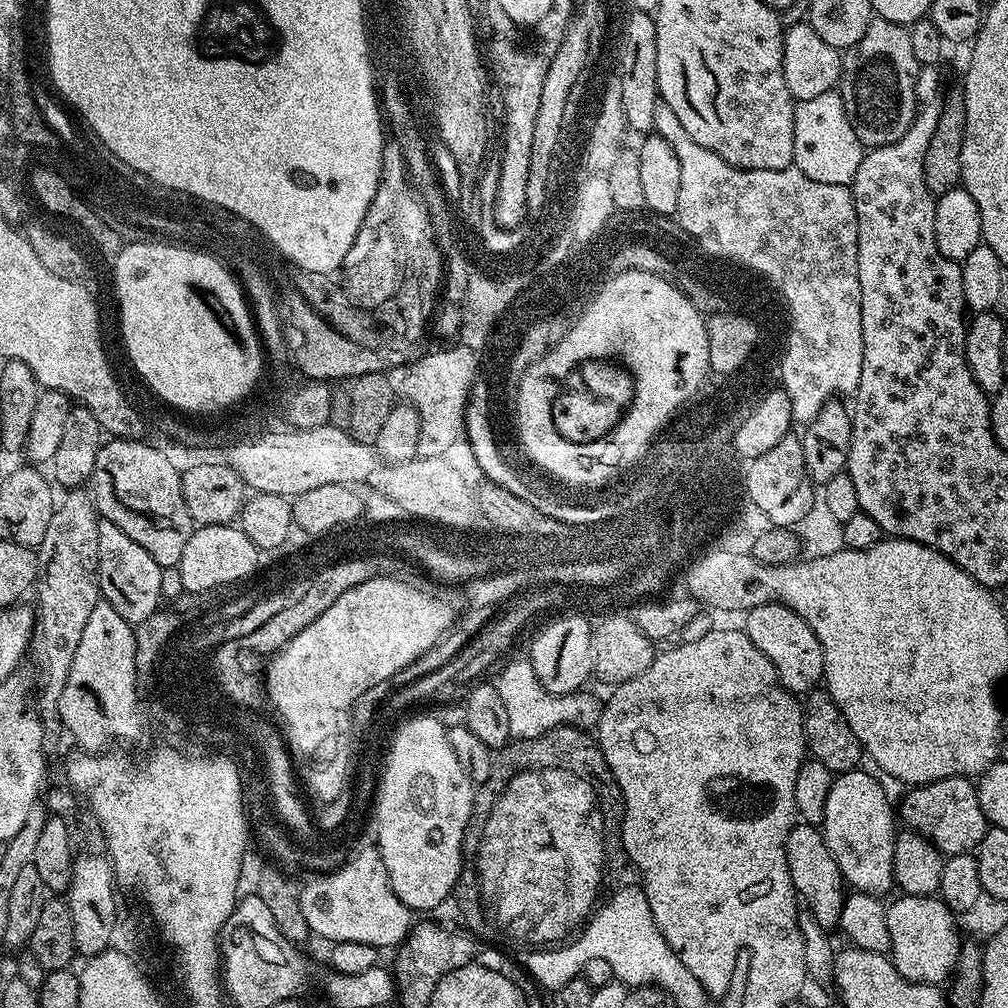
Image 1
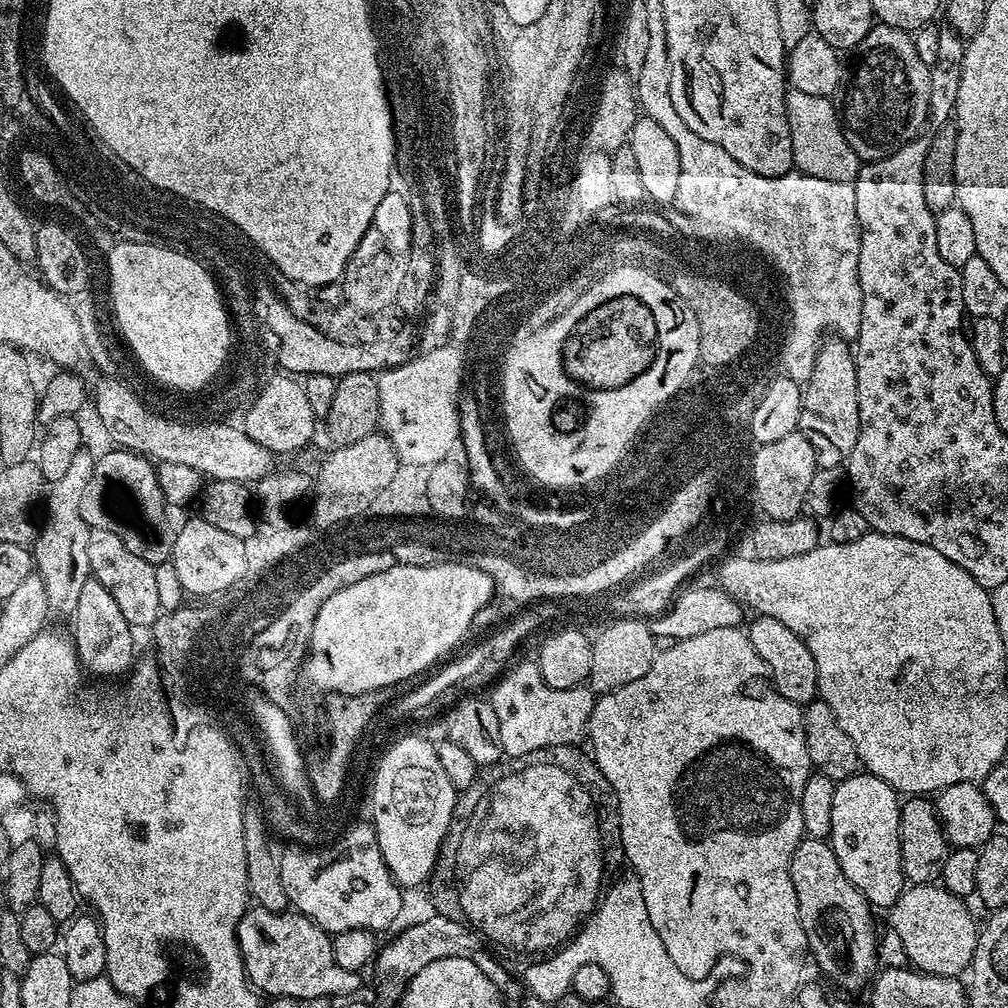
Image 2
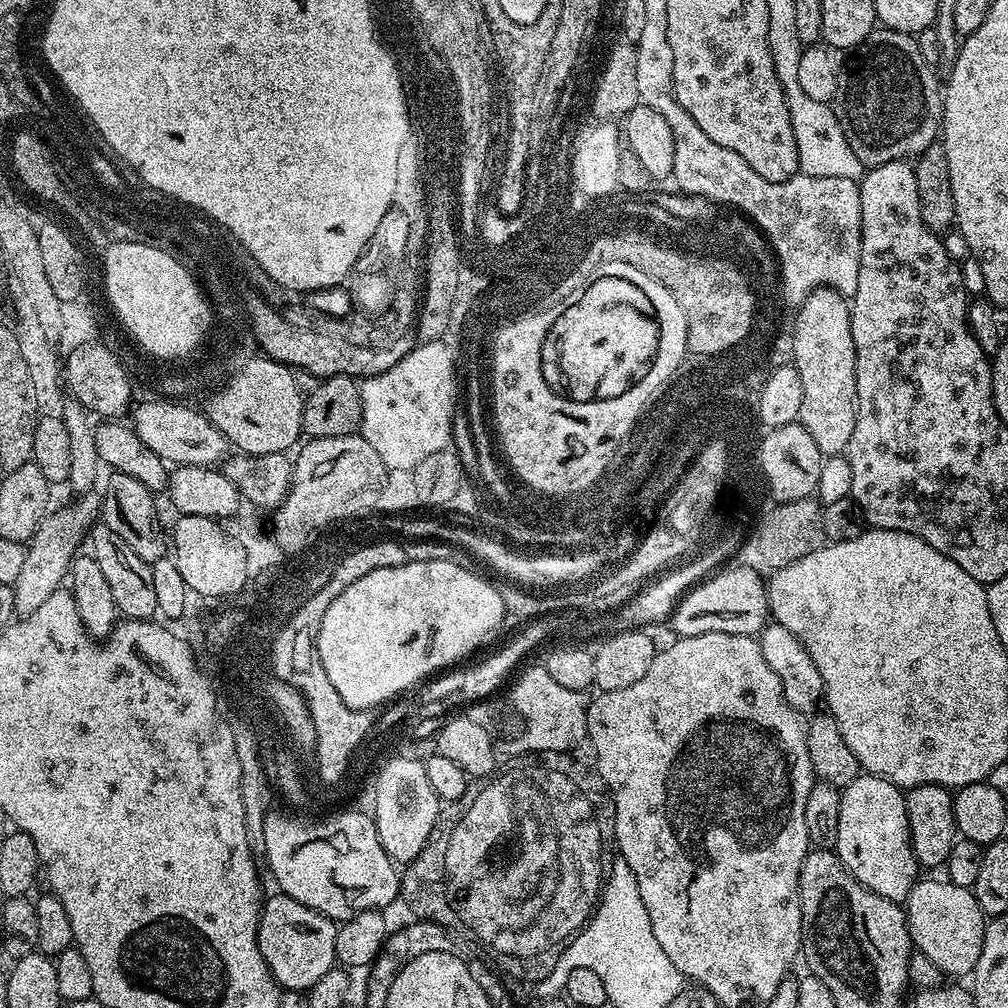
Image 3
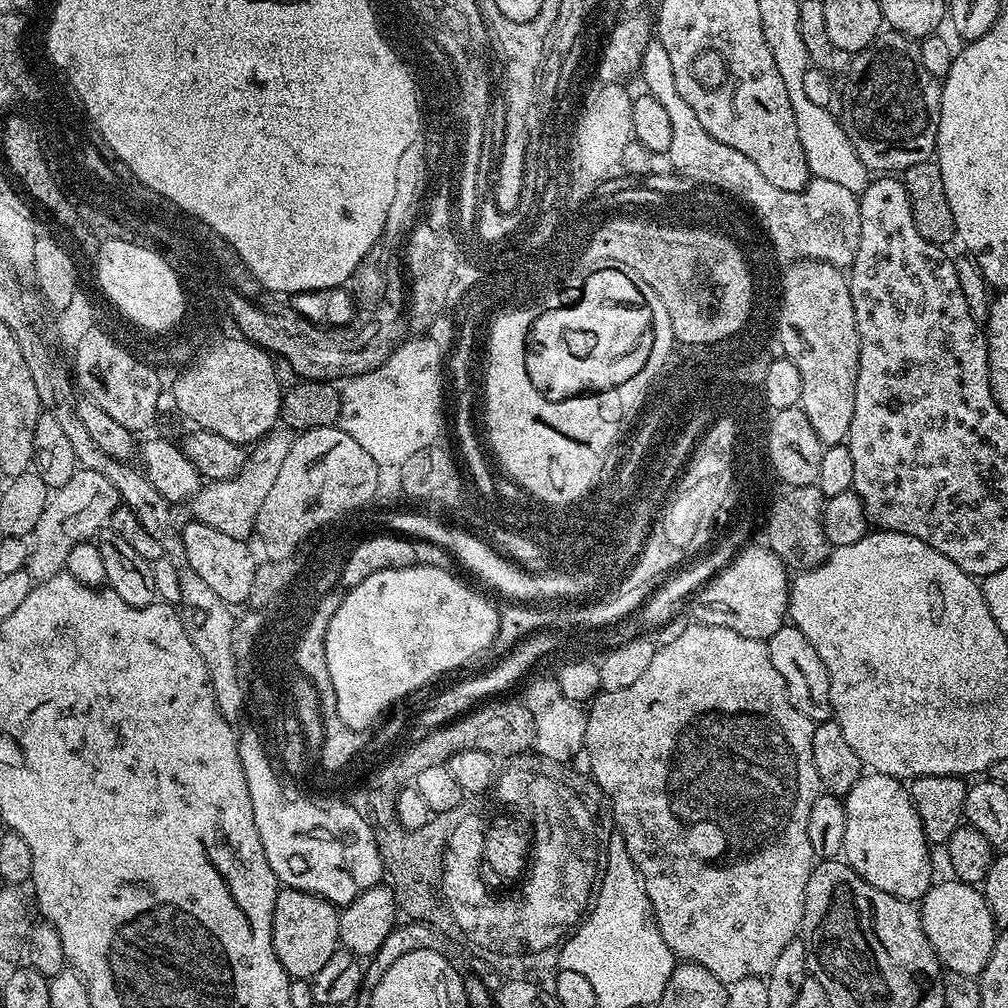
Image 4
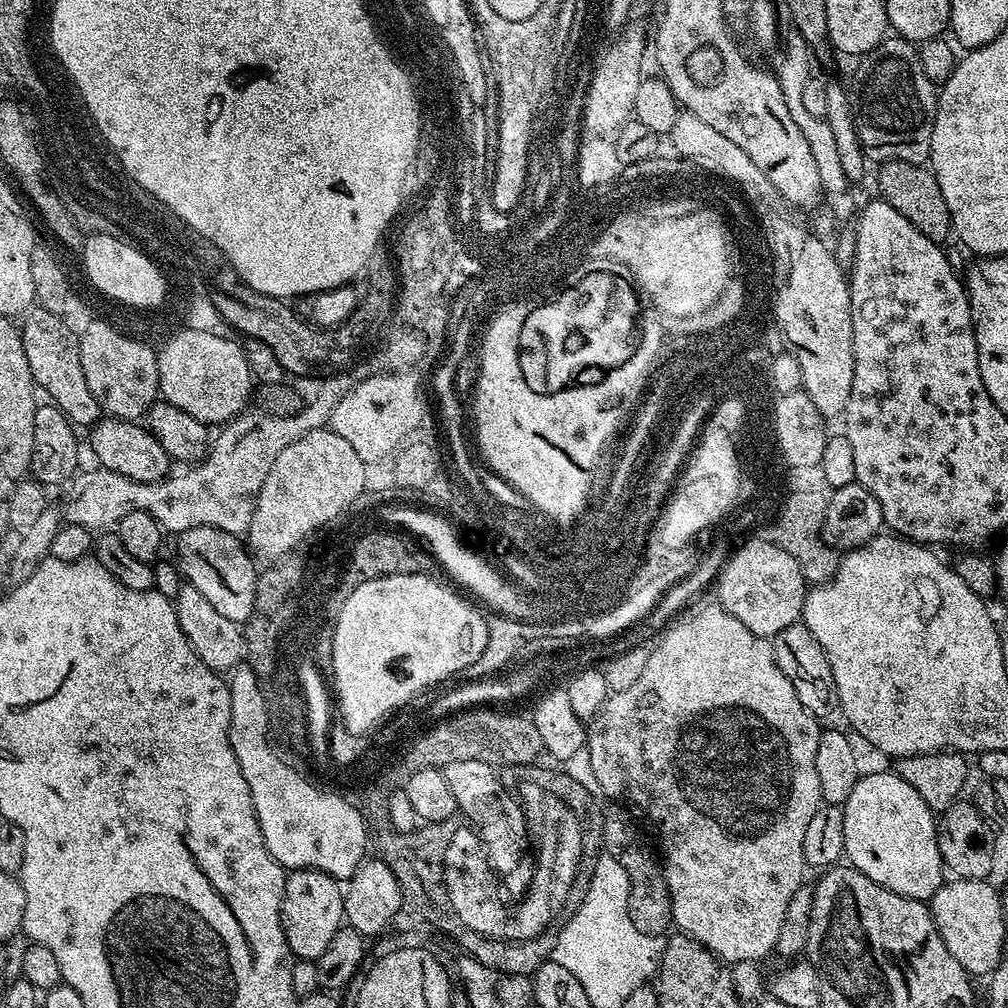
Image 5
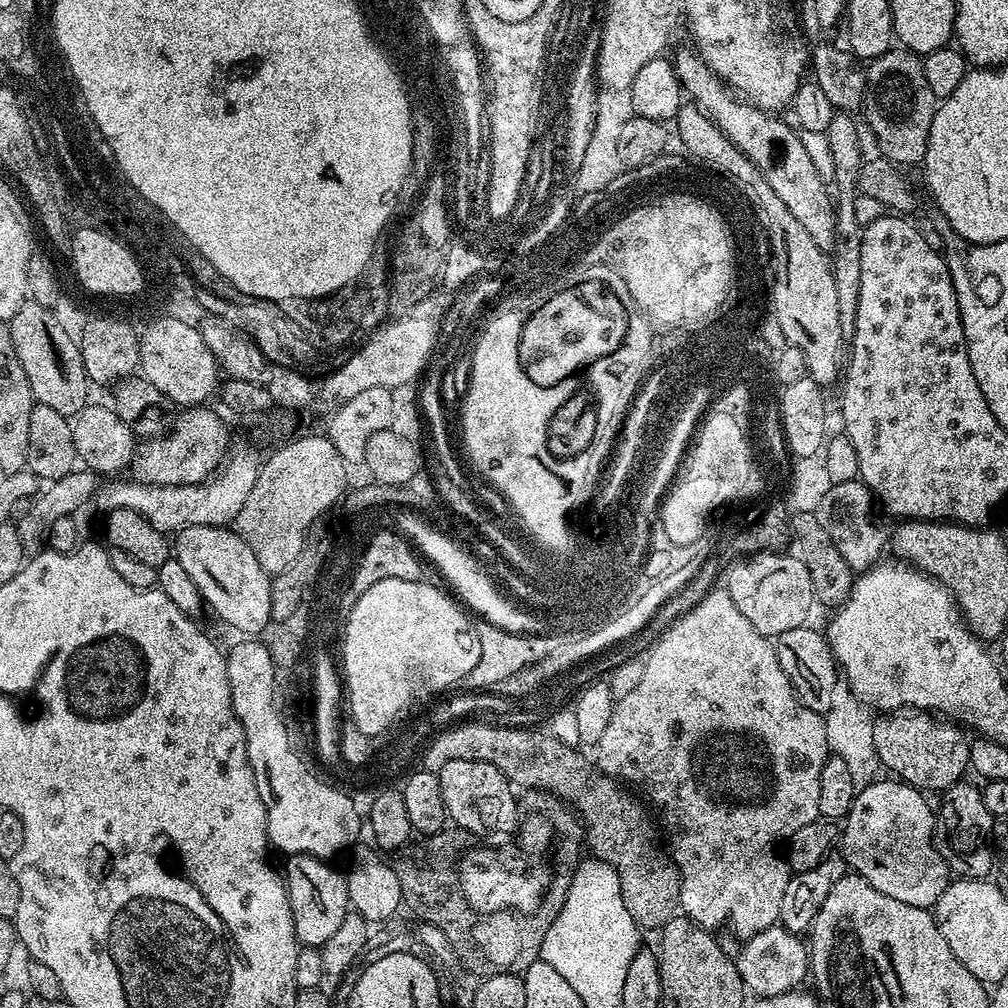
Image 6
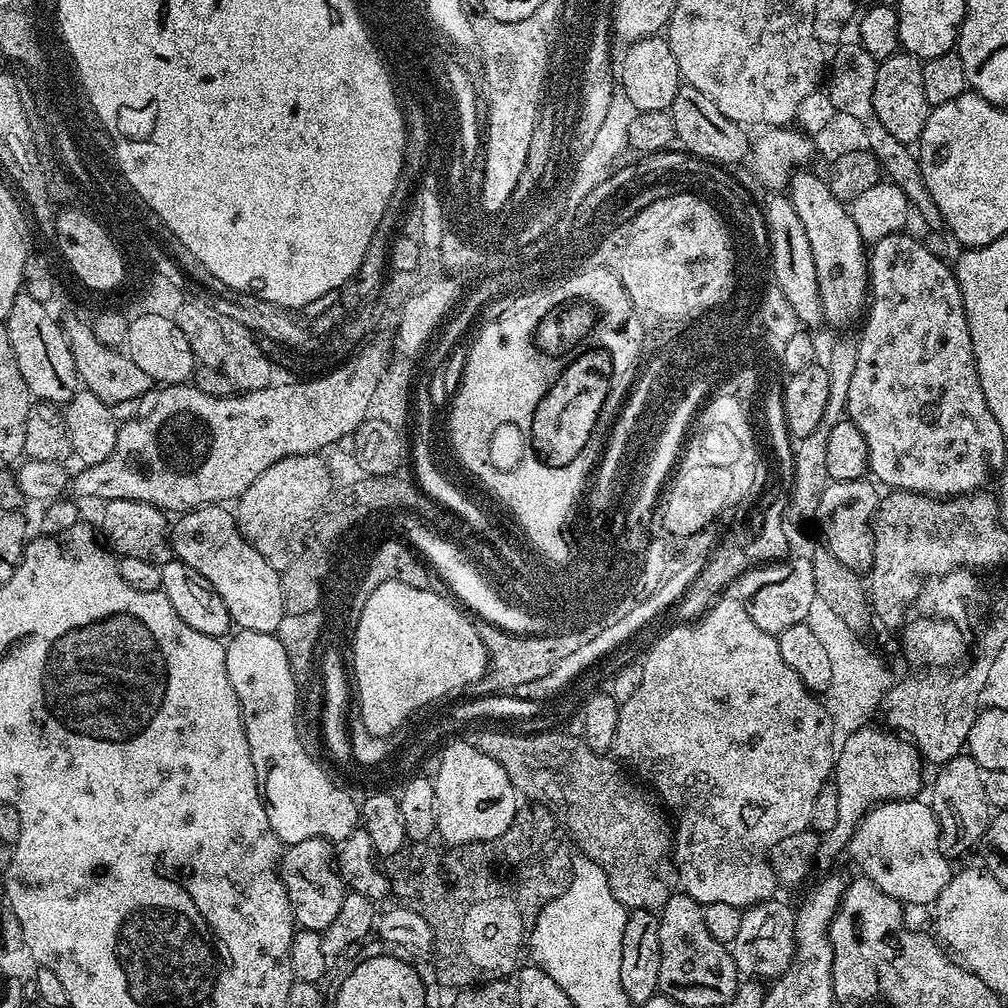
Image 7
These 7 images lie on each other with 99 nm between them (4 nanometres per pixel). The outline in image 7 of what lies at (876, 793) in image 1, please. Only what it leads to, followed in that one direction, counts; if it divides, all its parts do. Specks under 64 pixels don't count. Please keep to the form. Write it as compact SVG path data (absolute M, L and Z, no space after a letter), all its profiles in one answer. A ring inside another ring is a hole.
M920 798L888 800L876 805L860 819L850 845L850 856L852 852L857 866L864 871L861 873L904 906L935 905L954 875L942 847L940 823L932 812L931 803L922 801Z

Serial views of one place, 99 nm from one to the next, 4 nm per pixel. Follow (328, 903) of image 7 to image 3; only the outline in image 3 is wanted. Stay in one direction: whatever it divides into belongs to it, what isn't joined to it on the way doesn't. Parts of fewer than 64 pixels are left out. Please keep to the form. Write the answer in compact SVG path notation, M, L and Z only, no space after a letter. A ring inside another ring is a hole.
M275 894L263 901L260 909L260 925L258 926L258 946L262 950L262 958L272 972L272 977L284 990L307 990L313 988L332 968L337 967L336 959L336 929L337 925L329 916L323 916L310 906L302 906L294 898L283 894Z

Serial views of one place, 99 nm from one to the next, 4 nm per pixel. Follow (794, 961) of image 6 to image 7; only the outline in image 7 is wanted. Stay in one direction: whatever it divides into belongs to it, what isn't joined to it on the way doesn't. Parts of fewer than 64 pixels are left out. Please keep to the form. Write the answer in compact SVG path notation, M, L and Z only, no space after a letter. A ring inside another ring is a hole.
M780 898L763 900L739 913L736 937L730 940L730 951L736 963L737 973L744 978L755 978L760 982L771 982L779 978L796 953L796 913L793 905L783 904Z

